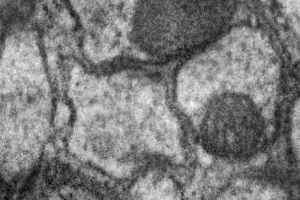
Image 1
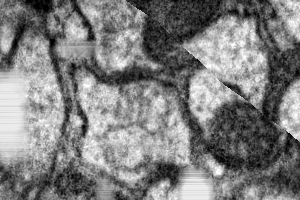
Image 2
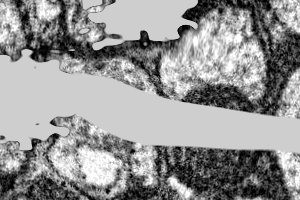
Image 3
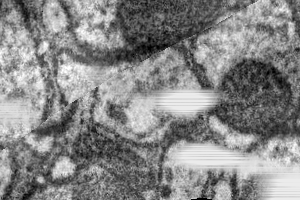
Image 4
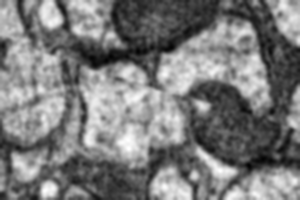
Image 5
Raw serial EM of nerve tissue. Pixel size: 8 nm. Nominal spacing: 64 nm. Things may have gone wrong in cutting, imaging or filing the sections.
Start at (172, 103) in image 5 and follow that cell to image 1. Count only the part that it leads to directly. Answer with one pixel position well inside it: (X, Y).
(123, 116)

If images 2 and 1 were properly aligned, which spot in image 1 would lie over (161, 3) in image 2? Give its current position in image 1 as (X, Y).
(173, 13)

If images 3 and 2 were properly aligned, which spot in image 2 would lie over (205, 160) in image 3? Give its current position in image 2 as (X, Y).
(237, 141)

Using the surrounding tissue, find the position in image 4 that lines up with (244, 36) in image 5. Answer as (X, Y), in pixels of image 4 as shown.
(279, 13)

